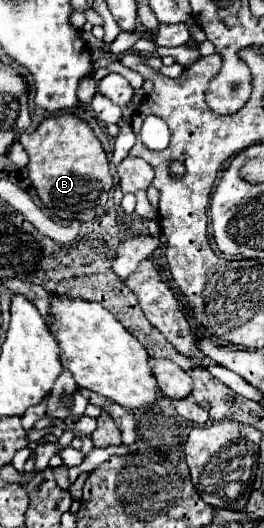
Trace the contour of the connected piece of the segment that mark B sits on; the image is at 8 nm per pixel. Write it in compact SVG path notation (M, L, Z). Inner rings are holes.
M73 113L53 115L41 121L37 131L21 133L19 139L29 155L29 179L41 203L59 219L91 221L107 203L113 177L107 155L91 127Z

